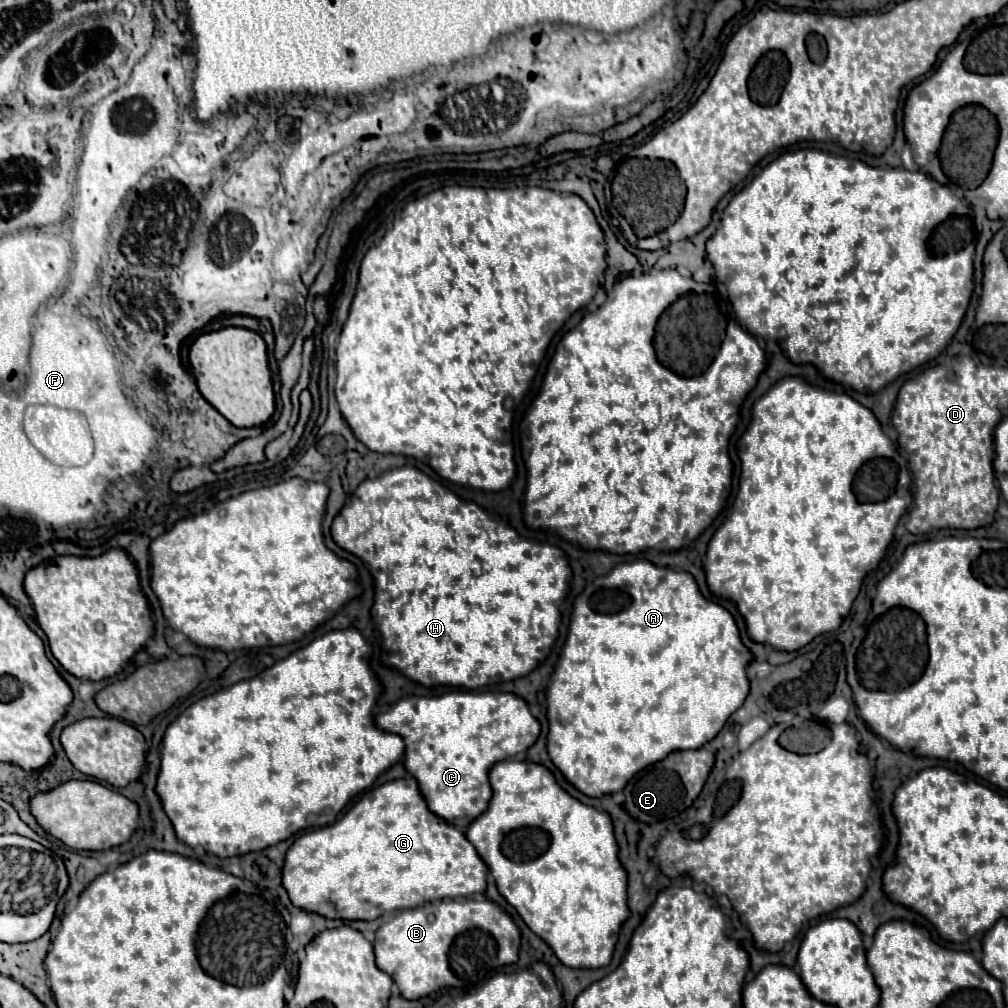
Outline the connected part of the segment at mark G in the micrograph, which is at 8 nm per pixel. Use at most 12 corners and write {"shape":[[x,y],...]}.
{"shape":[[416,779],[288,849],[294,907],[372,921],[486,889]]}

